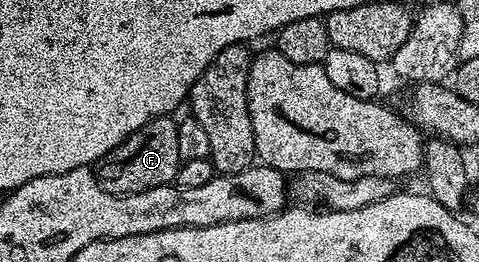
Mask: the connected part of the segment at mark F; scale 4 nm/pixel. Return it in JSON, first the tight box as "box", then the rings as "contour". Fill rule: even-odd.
{"box":[95,116,182,193],"contour":[[[172,116],[157,117],[139,127],[119,147],[102,157],[95,166],[97,185],[108,193],[138,193],[151,187],[172,185],[177,179],[177,168],[182,160],[179,155],[177,121]]]}

